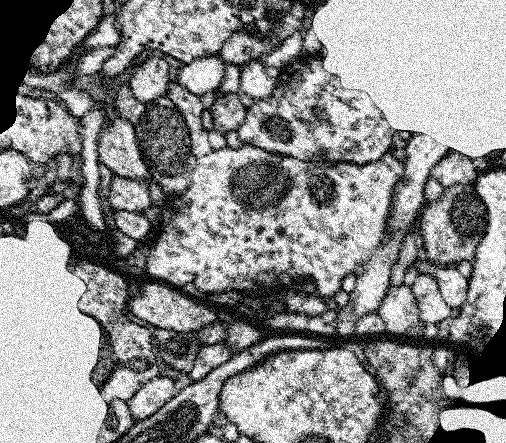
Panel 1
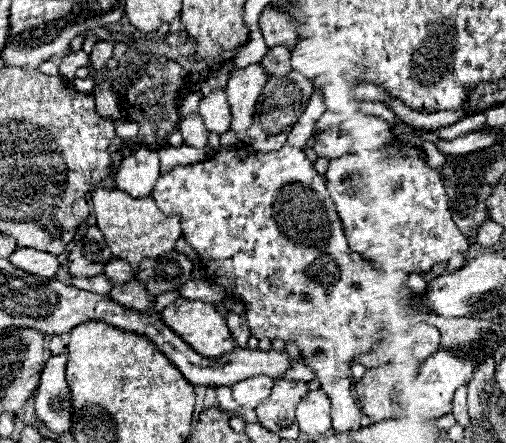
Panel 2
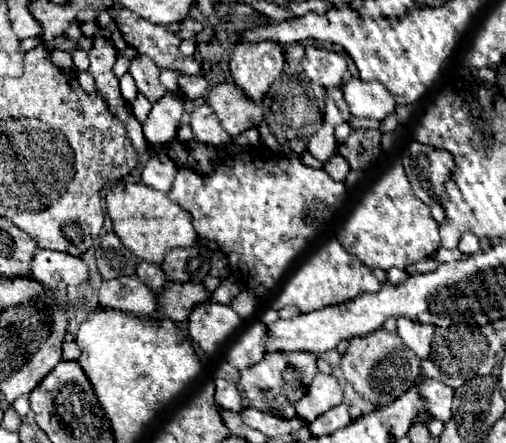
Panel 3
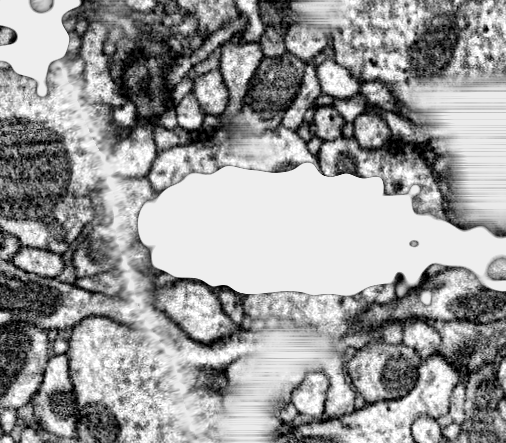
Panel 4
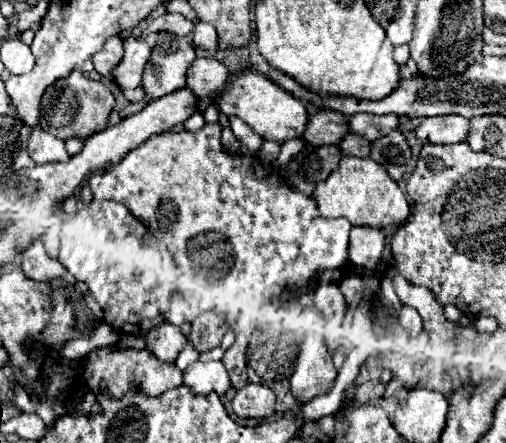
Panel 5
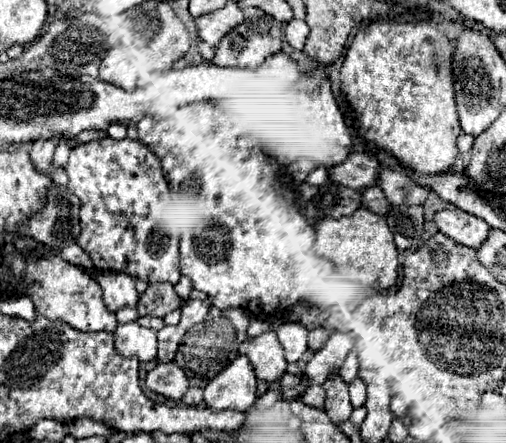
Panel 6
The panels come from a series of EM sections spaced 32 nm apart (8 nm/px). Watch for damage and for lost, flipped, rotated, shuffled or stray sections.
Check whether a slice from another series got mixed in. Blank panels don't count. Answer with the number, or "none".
none

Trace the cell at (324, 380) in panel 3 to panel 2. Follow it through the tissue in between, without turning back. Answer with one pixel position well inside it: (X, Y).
(313, 415)

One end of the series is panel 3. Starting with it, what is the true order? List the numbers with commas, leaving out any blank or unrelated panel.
3, 6, 5, 1, 4, 2

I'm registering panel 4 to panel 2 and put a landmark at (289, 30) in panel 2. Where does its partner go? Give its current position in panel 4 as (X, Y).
(282, 11)

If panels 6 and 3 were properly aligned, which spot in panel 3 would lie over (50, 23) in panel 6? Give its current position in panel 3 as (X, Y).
(491, 370)

